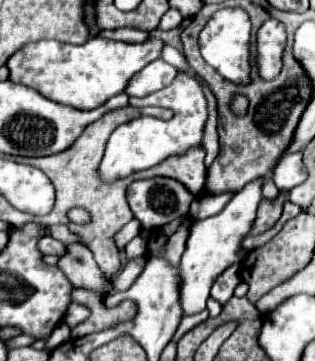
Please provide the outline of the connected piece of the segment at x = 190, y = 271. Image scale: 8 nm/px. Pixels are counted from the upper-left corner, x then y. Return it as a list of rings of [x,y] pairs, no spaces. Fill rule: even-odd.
[[[260,180],[248,182],[228,204],[226,208],[210,216],[206,220],[194,220],[190,238],[186,242],[186,252],[182,254],[182,262],[178,266],[180,270],[180,306],[182,306],[182,316],[190,316],[196,312],[202,312],[206,308],[206,300],[210,296],[210,288],[216,280],[218,274],[222,274],[228,266],[236,264],[238,252],[240,252],[240,242],[242,238],[250,232],[250,226],[256,218],[256,208],[258,202],[262,200],[260,192]]]

